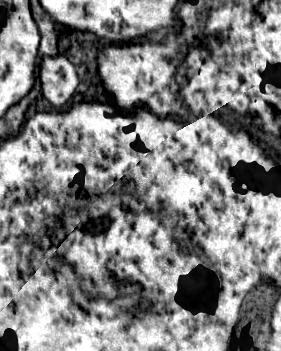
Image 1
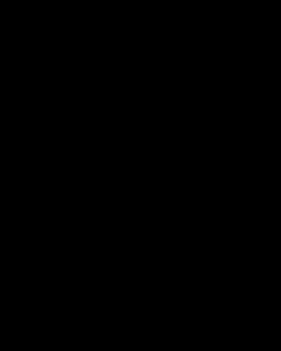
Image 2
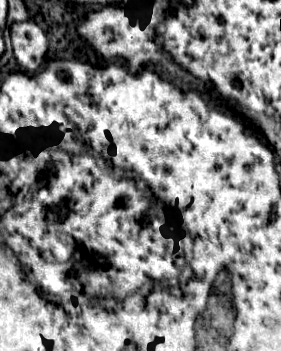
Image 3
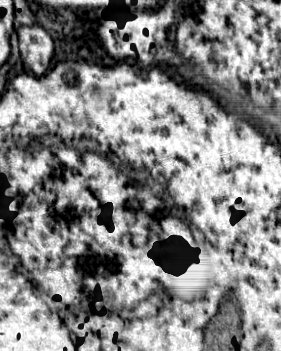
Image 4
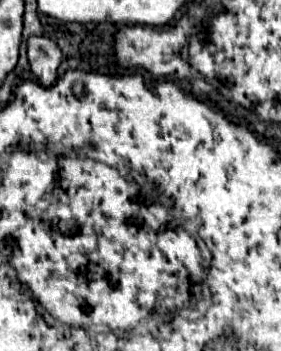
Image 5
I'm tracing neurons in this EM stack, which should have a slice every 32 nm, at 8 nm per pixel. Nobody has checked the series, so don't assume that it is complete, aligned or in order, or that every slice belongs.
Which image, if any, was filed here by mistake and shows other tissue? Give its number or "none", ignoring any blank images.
none

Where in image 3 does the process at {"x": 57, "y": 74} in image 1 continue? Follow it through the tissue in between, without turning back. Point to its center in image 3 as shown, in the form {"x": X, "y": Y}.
{"x": 31, "y": 45}

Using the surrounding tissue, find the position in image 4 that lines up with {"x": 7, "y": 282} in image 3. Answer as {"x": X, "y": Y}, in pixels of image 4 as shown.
{"x": 17, "y": 286}

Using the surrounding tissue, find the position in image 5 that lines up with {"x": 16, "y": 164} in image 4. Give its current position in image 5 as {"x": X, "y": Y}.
{"x": 21, "y": 175}

